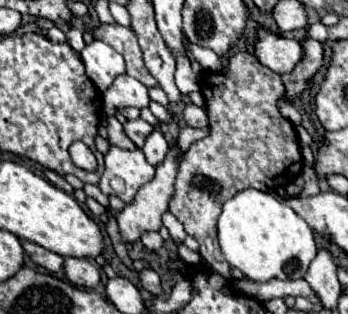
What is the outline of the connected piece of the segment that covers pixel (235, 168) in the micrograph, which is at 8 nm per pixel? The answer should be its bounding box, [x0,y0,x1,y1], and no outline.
[169,53,303,279]

